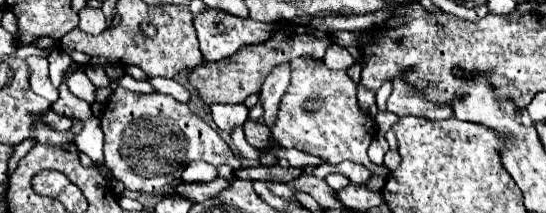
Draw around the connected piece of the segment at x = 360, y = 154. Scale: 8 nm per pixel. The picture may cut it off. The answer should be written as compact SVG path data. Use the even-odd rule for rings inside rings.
M311 56L291 60L291 86L283 94L279 104L279 120L275 120L275 128L271 128L271 136L281 148L311 152L329 164L351 160L369 168L373 176L383 180L389 176L389 168L385 164L377 166L367 156L367 148L371 144L371 116L367 116L357 104L355 82L345 70L331 70L321 60L313 60ZM309 78L327 80L325 84L317 84L317 94L313 98L309 96Z

